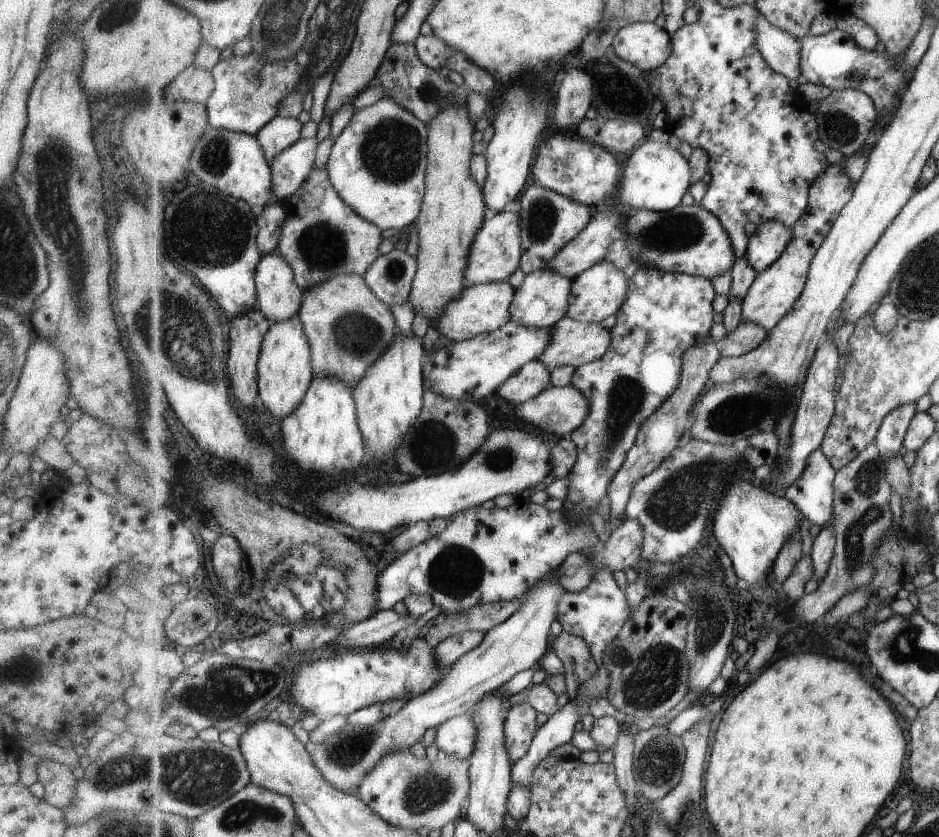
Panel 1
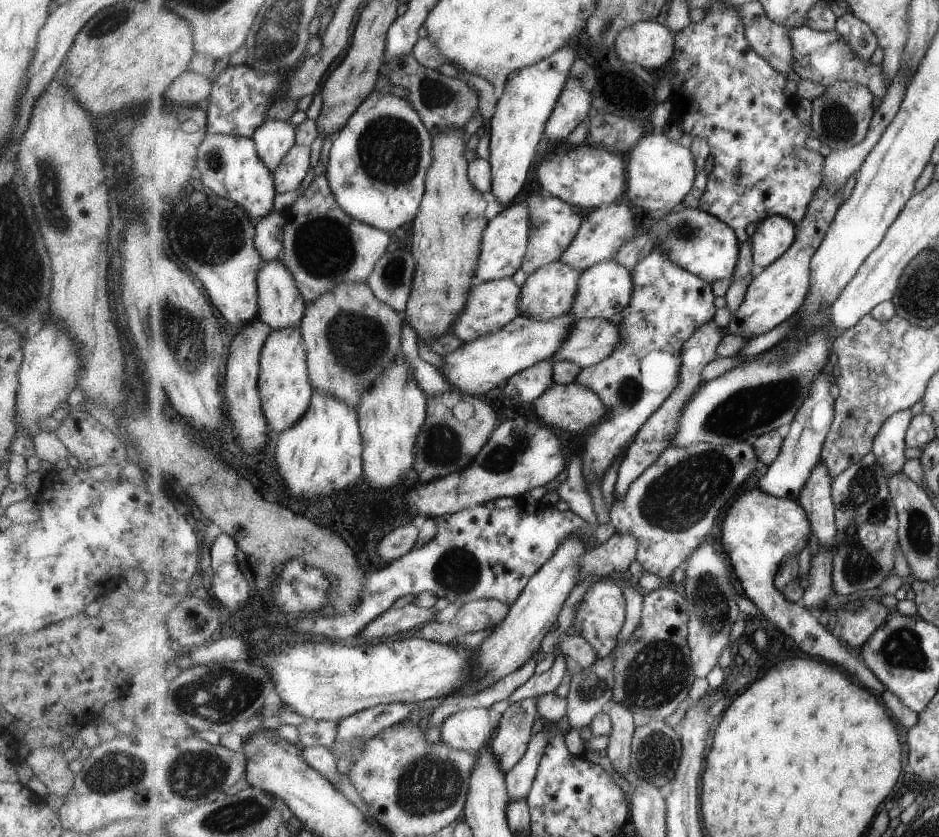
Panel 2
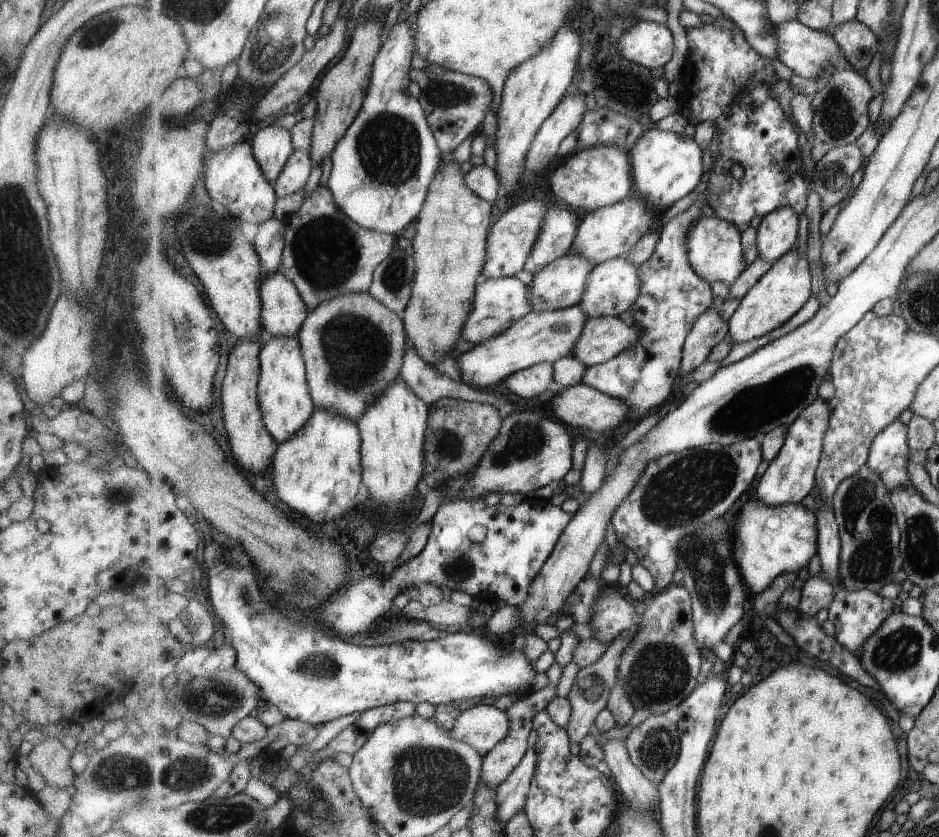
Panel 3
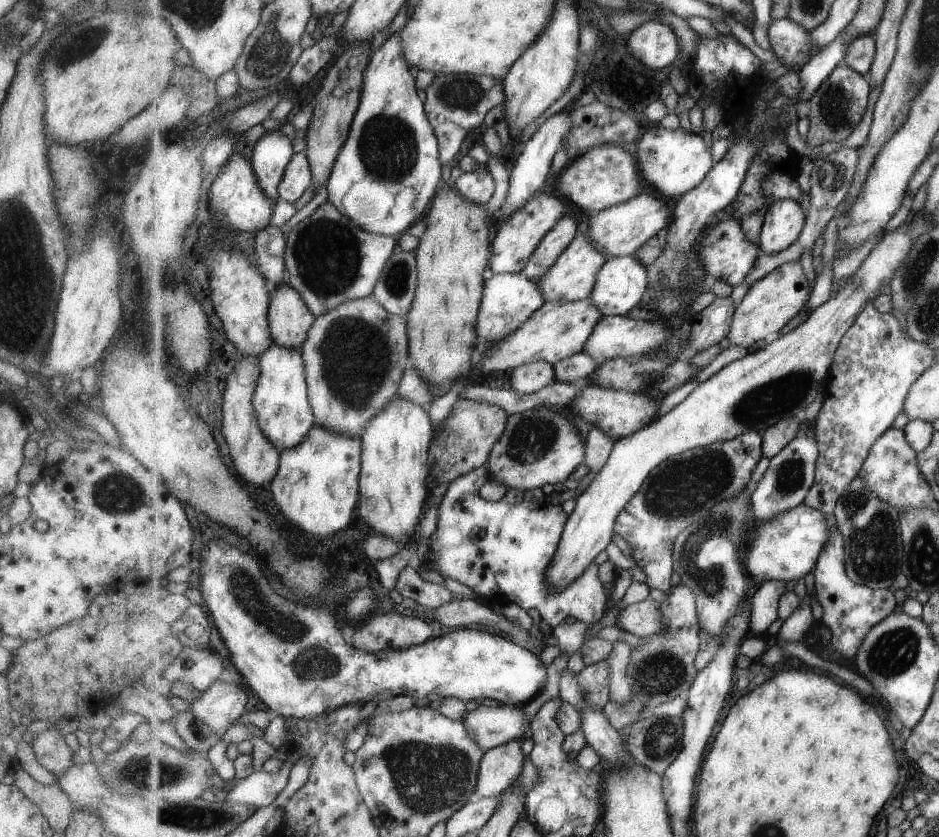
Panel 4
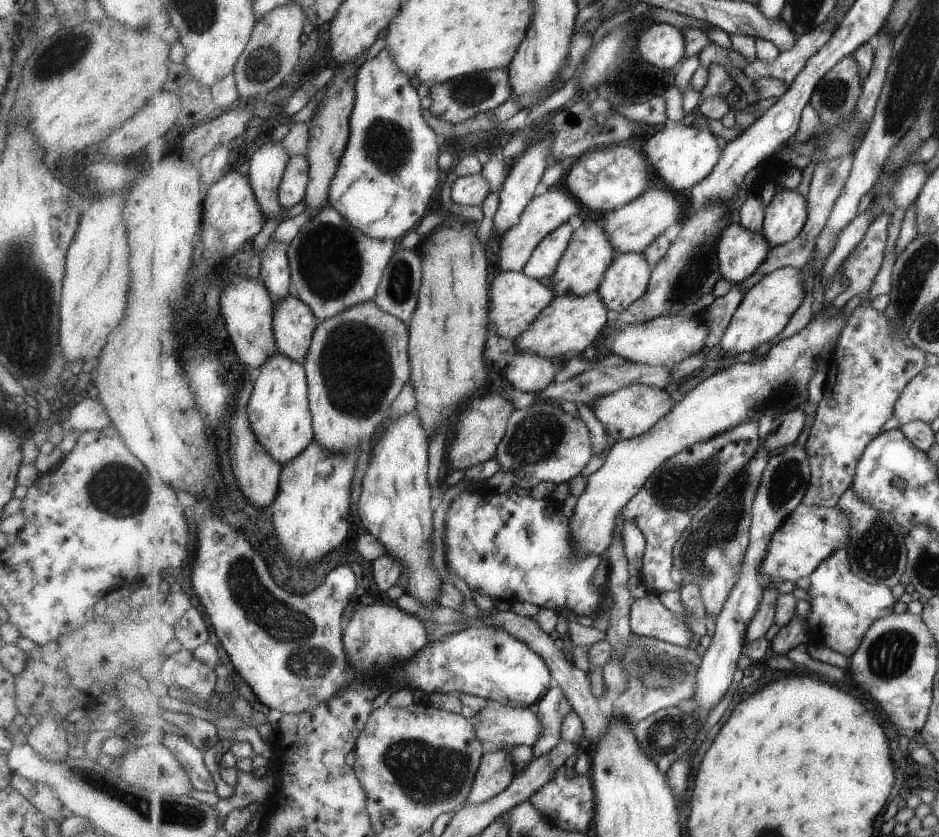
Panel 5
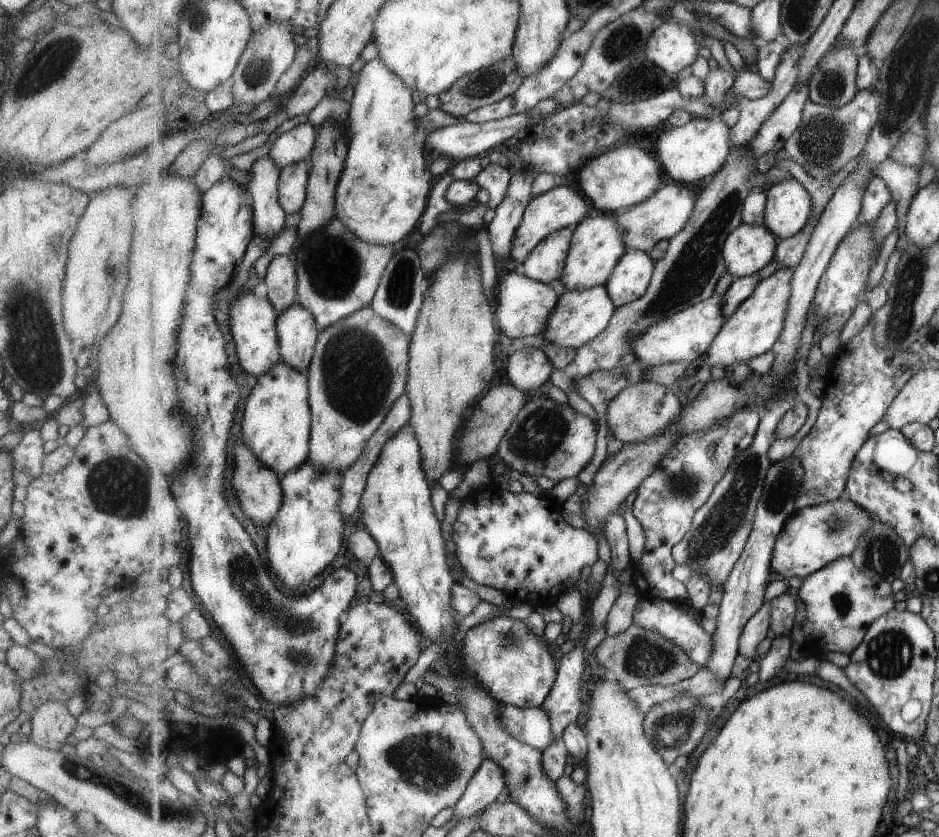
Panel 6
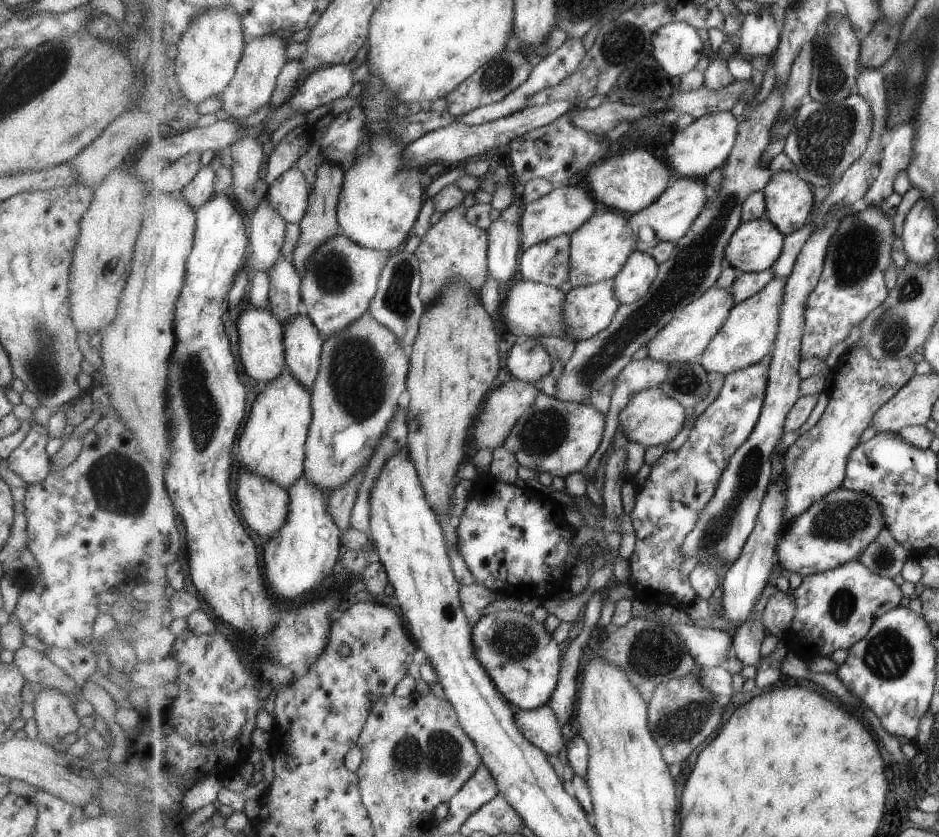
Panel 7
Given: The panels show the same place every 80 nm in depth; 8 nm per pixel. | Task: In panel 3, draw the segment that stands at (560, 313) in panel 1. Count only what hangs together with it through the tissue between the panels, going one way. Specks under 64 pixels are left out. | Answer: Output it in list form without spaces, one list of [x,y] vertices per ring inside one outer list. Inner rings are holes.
[[[571,250],[566,256],[542,269],[529,285],[530,302],[533,303],[534,311],[557,311],[579,305],[586,293],[586,285],[594,268],[595,264],[591,263],[590,259],[585,259]]]

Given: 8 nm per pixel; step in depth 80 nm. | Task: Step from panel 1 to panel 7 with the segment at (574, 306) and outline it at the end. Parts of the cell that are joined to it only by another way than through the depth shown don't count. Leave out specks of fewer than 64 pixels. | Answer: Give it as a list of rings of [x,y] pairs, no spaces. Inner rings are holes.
[[[637,250],[631,253],[623,270],[613,279],[615,296],[620,304],[643,298],[656,281],[659,265],[652,254]]]

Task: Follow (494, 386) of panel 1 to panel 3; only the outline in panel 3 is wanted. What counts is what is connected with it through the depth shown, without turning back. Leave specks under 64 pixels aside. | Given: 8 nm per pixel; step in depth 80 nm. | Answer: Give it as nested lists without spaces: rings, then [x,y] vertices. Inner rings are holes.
[[[579,305],[559,309],[557,311],[532,311],[519,319],[510,329],[491,338],[482,344],[475,345],[468,352],[457,358],[460,377],[463,383],[487,391],[487,388],[498,383],[505,383],[508,377],[522,369],[536,366],[543,362],[555,363],[561,358],[572,355],[574,347],[583,330],[589,322],[590,316]]]

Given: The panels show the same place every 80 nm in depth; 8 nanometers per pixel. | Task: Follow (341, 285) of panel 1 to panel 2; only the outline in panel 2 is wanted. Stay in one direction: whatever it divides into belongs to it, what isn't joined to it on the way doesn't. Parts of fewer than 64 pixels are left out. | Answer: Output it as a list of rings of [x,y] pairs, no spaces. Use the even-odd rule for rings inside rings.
[[[343,282],[335,290],[325,292],[321,298],[309,303],[305,317],[299,324],[307,350],[307,364],[314,390],[337,396],[353,408],[359,408],[363,394],[385,374],[385,370],[402,355],[403,328],[406,315],[377,299],[367,283]]]

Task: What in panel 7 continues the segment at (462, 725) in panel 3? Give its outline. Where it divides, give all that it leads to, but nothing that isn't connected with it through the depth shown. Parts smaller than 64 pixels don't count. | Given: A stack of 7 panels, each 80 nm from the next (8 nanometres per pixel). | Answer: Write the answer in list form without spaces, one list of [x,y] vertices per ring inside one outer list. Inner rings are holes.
[[[548,704],[533,710],[519,708],[515,712],[517,712],[518,725],[529,742],[541,748],[552,759],[555,759],[559,751],[565,751],[561,738],[563,736],[561,722]]]

